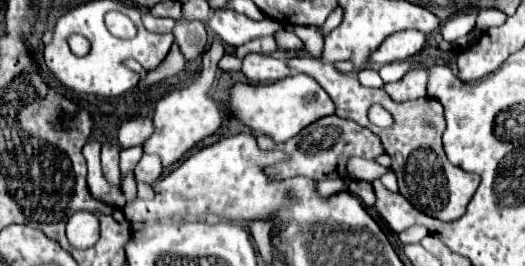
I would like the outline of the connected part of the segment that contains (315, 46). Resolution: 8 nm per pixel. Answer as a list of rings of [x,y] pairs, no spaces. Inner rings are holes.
[[[295,27],[293,29],[295,35],[305,43],[305,49],[313,55],[313,57],[319,57],[321,51],[323,51],[323,37],[321,33],[317,31],[317,27]]]

